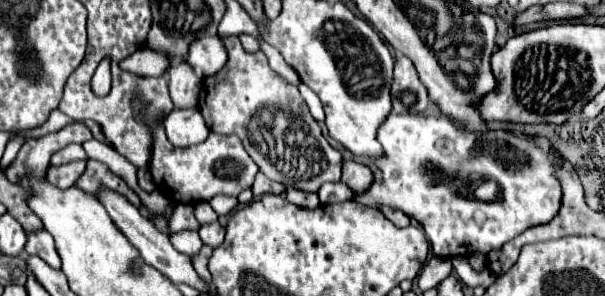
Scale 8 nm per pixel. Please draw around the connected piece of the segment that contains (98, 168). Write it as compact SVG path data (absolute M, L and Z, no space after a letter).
M89 160L87 162L87 170L83 172L83 176L75 182L77 188L89 192L91 196L97 198L97 192L105 186L105 188L111 188L115 192L121 192L121 196L125 196L135 208L141 208L141 200L139 196L117 176L113 174L105 164L101 162L95 162L95 160Z

